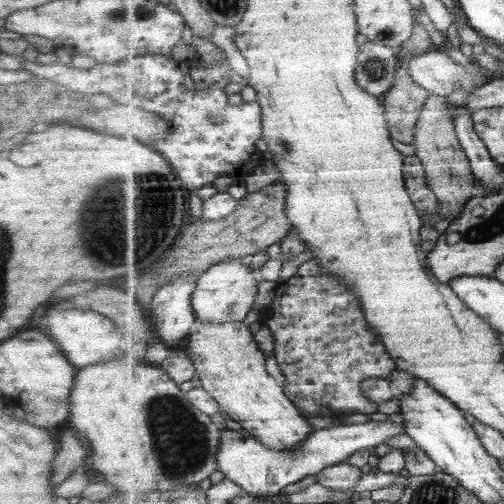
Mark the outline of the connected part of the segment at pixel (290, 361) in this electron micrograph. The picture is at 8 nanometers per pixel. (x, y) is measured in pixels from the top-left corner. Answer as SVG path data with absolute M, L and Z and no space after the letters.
M316 257L305 261L297 272L286 281L281 281L274 289L274 298L268 305L267 324L274 341L273 355L283 376L285 376L286 395L299 410L315 420L315 416L340 416L343 414L371 414L377 412L378 402L365 396L361 383L368 378L388 378L396 371L397 363L383 344L382 337L367 323L367 316L361 310L361 302L355 294L339 286L333 276L322 272Z

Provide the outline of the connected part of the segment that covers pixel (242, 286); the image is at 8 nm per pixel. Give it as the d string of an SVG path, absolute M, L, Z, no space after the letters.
M248 259L228 260L212 266L198 278L197 288L193 292L193 307L198 321L202 324L225 324L245 320L247 314L253 310L253 302L259 292L259 281L260 276L249 266Z

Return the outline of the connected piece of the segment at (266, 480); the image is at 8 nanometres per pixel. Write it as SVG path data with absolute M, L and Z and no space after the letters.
M394 415L389 419L389 422L369 421L315 429L305 442L283 452L267 448L257 436L250 436L250 432L223 429L218 452L218 470L225 474L225 478L234 480L254 497L267 498L283 494L286 487L305 479L307 475L317 475L335 463L348 461L356 452L365 448L373 449L406 432L402 417Z

